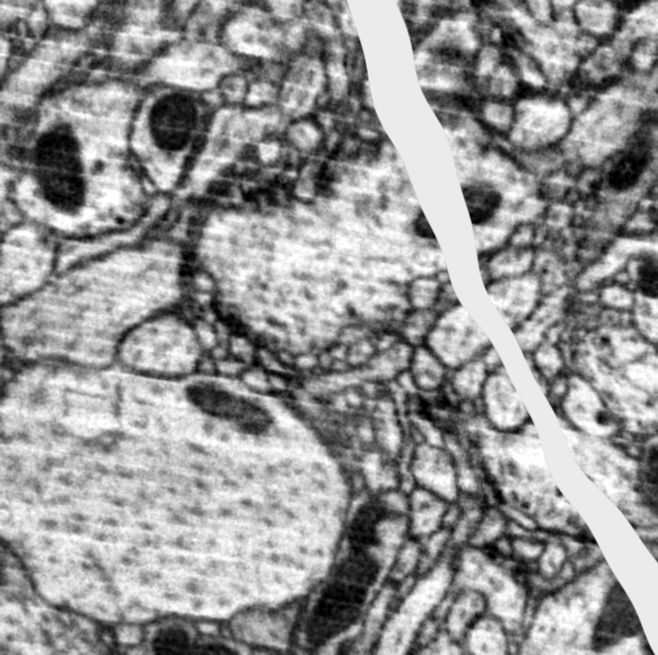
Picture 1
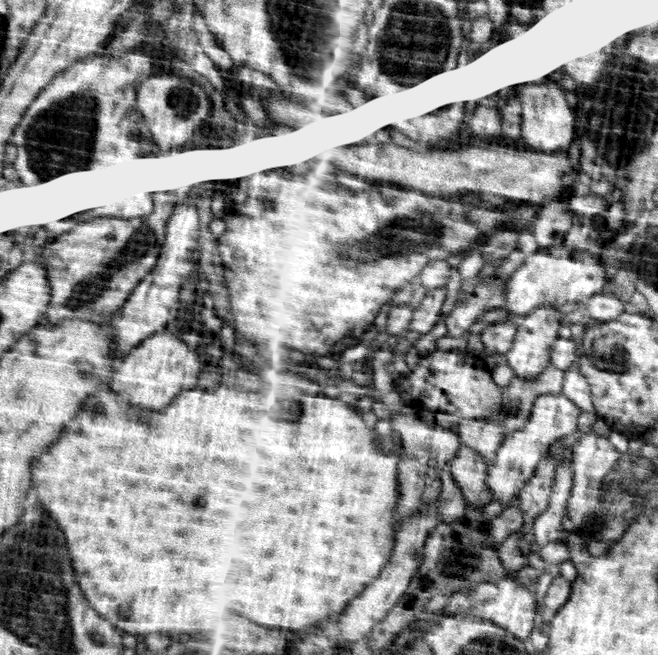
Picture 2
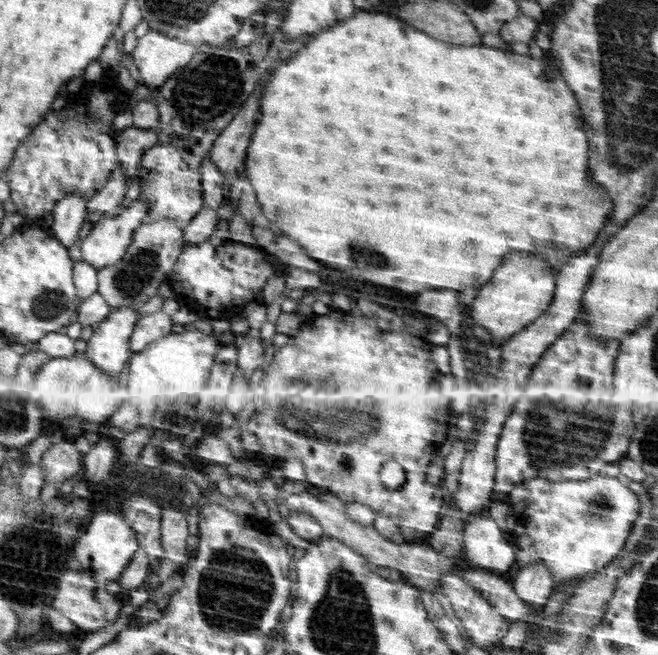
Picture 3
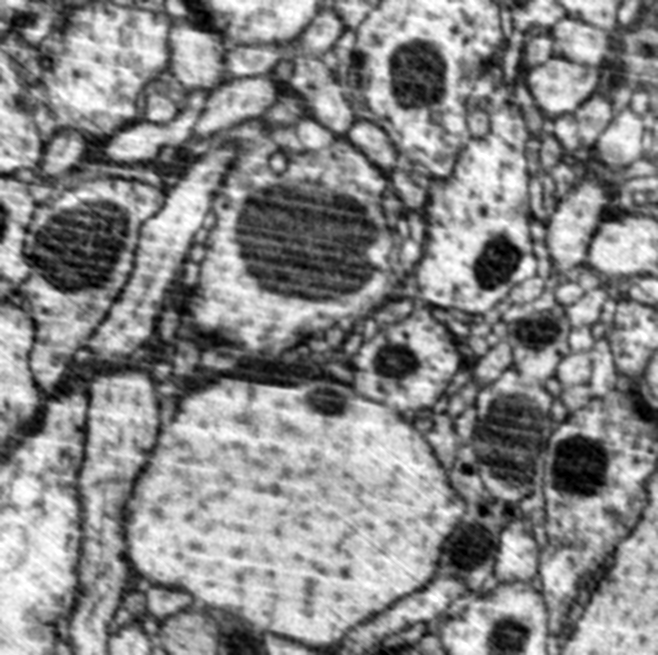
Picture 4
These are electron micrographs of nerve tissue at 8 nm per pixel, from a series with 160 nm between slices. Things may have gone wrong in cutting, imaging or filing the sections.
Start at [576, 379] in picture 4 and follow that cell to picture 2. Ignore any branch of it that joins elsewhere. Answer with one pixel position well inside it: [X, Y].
[556, 415]

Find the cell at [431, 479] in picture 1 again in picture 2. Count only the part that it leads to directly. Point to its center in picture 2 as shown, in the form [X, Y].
[517, 401]

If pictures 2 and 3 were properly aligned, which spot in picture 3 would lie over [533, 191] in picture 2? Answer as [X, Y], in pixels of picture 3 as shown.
[131, 468]

